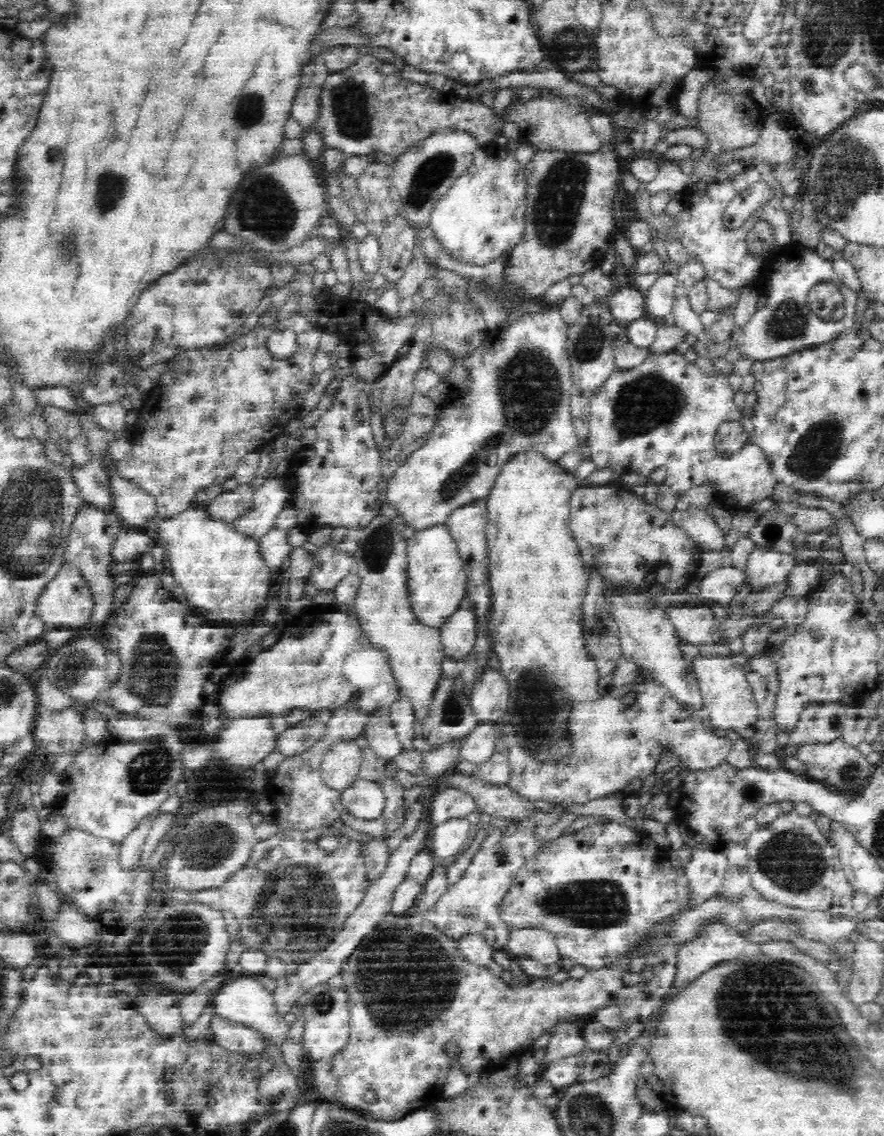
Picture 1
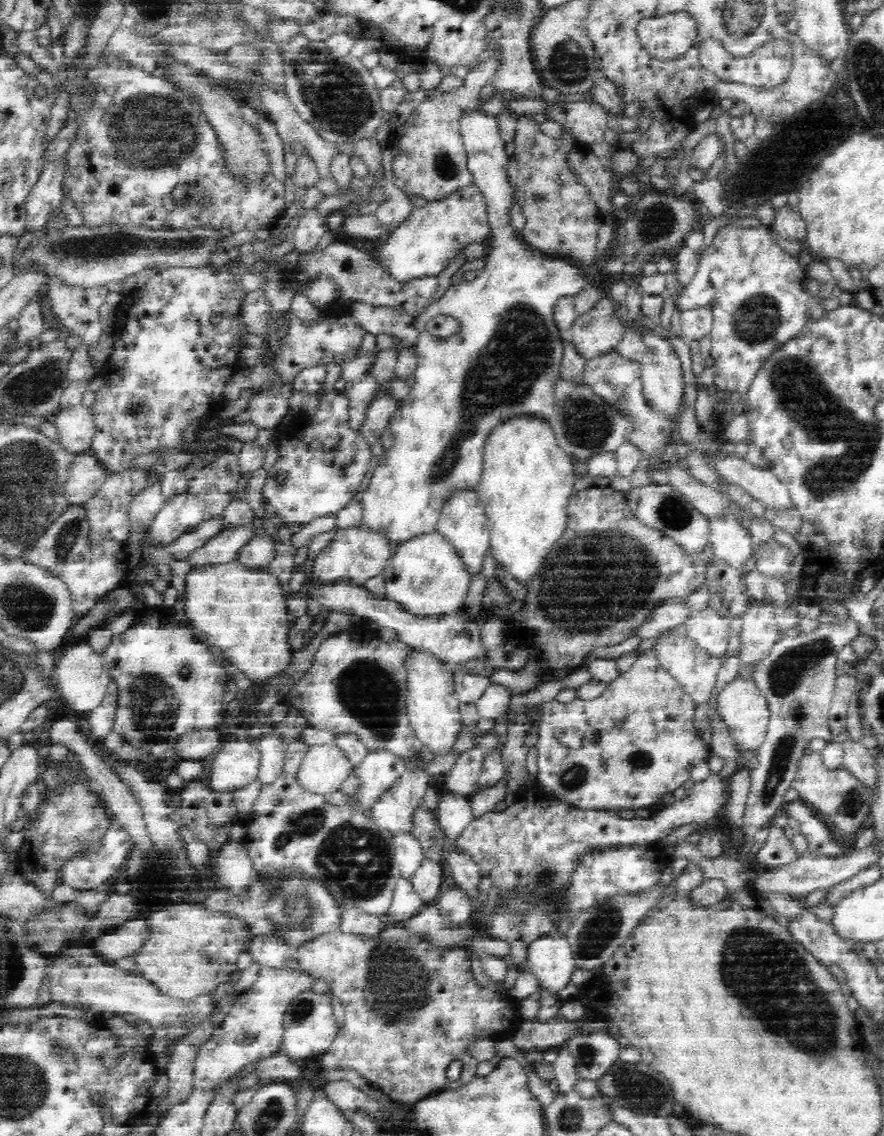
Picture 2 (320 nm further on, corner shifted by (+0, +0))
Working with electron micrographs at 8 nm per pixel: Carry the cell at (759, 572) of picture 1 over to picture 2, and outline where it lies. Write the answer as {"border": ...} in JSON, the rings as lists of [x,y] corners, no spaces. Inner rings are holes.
{"border":[[[766,593],[762,598],[748,596],[747,599],[740,632],[743,642],[743,651],[741,652],[743,667],[740,675],[750,678],[747,674],[747,664],[766,657],[772,644],[777,640],[776,615],[778,615],[778,608]]]}

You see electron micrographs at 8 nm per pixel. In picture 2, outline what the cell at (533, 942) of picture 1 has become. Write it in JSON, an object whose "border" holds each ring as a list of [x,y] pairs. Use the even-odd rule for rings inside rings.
{"border":[[[554,932],[527,942],[526,962],[539,985],[555,992],[569,982],[577,966],[570,941]]]}

